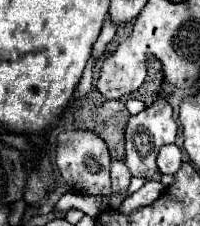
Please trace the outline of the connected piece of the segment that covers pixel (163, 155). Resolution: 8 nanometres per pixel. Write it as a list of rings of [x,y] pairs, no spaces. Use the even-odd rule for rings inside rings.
[[[167,144],[159,150],[157,168],[161,174],[175,174],[181,166],[181,150],[175,144]]]

